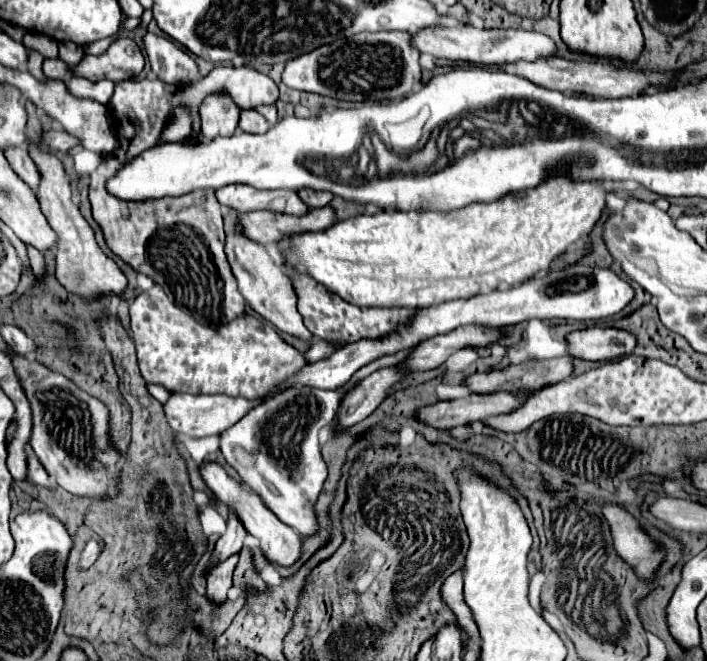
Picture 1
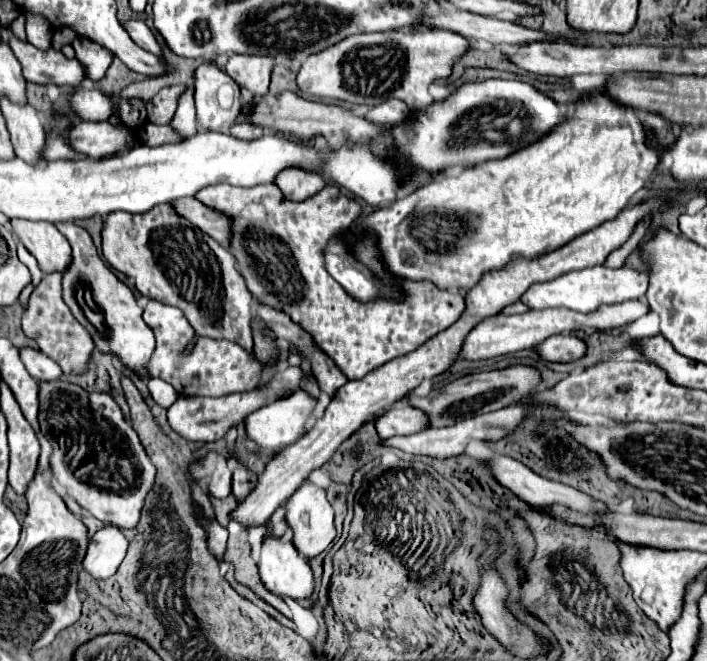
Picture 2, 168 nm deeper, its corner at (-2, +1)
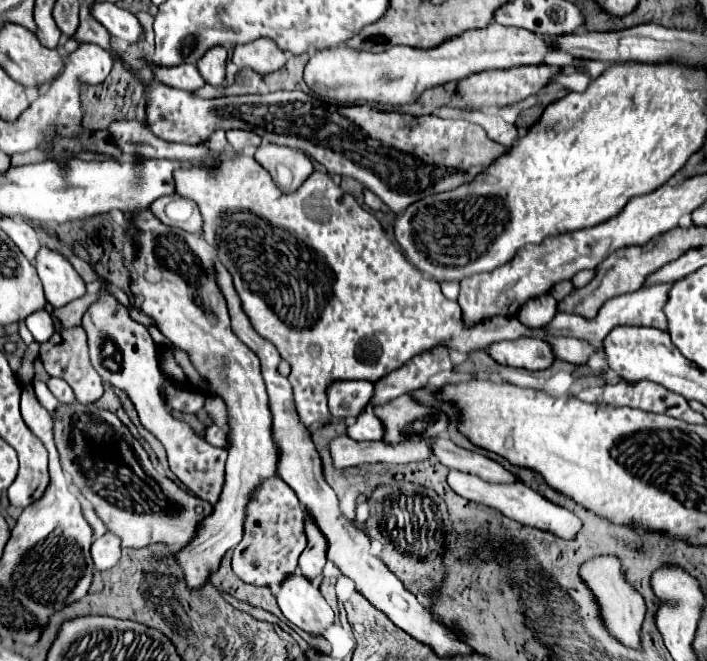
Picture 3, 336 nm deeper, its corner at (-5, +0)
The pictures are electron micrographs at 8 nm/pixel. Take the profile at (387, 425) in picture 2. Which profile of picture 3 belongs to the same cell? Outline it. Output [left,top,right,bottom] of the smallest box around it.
[347,409,385,441]

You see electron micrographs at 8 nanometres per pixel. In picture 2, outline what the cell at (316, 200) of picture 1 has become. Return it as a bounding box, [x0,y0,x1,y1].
[274,166,326,200]

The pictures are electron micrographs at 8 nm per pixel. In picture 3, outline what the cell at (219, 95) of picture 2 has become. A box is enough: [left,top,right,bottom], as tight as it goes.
[197,47,227,87]

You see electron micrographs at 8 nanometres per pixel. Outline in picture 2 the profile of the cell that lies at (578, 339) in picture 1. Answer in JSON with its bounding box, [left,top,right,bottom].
[536,334,586,362]

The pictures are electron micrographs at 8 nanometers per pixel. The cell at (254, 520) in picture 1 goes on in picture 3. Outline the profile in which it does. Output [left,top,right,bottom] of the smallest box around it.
[275,575,335,635]

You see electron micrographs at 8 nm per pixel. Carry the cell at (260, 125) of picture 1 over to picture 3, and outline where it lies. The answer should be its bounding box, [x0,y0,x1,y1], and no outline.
[227,129,261,153]

